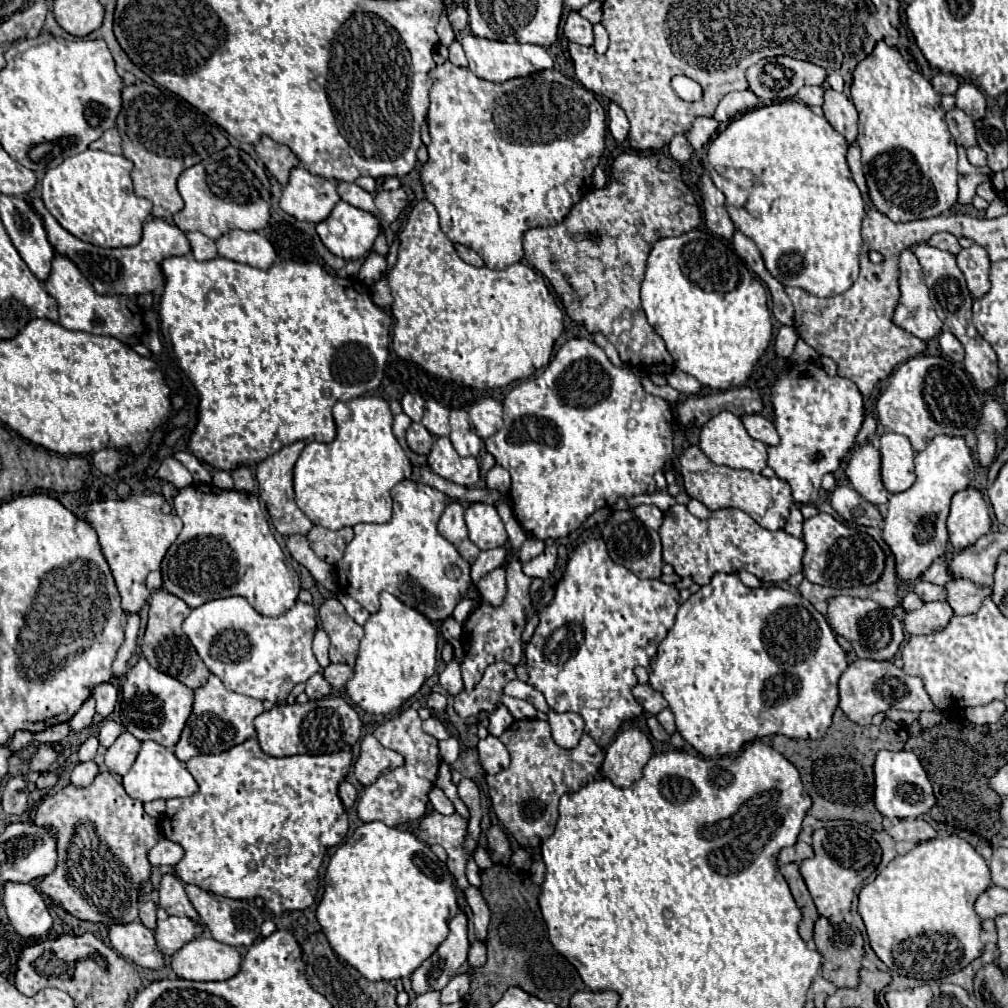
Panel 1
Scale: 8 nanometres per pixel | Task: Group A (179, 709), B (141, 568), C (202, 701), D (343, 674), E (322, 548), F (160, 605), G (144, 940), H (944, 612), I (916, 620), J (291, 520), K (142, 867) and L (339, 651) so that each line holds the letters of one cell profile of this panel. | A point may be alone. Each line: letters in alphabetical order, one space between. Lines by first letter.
A
B
C
D
E
F
G
H I
J
K
L

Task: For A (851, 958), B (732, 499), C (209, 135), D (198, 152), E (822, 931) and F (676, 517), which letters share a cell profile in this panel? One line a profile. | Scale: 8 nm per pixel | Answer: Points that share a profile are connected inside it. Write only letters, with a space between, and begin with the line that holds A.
A E
B
C D
F

